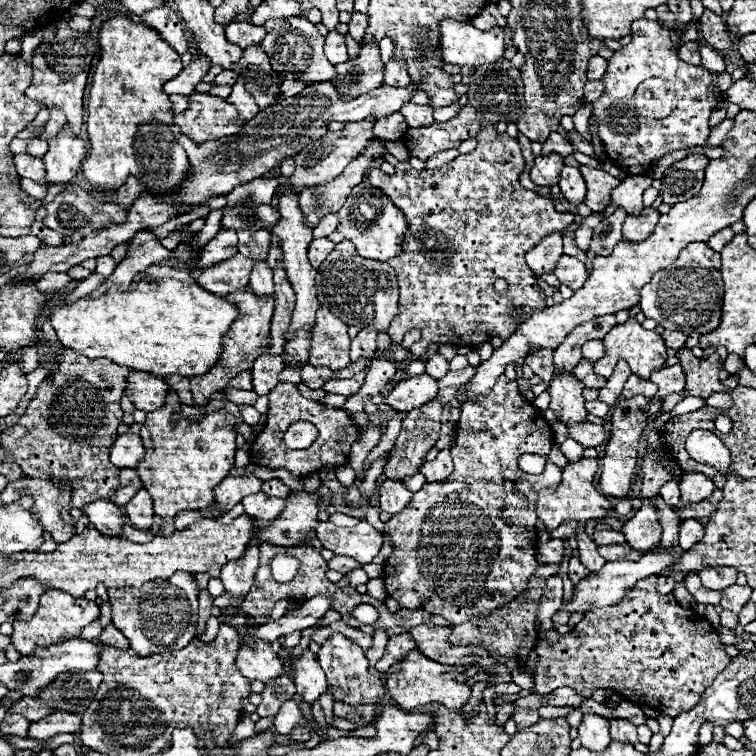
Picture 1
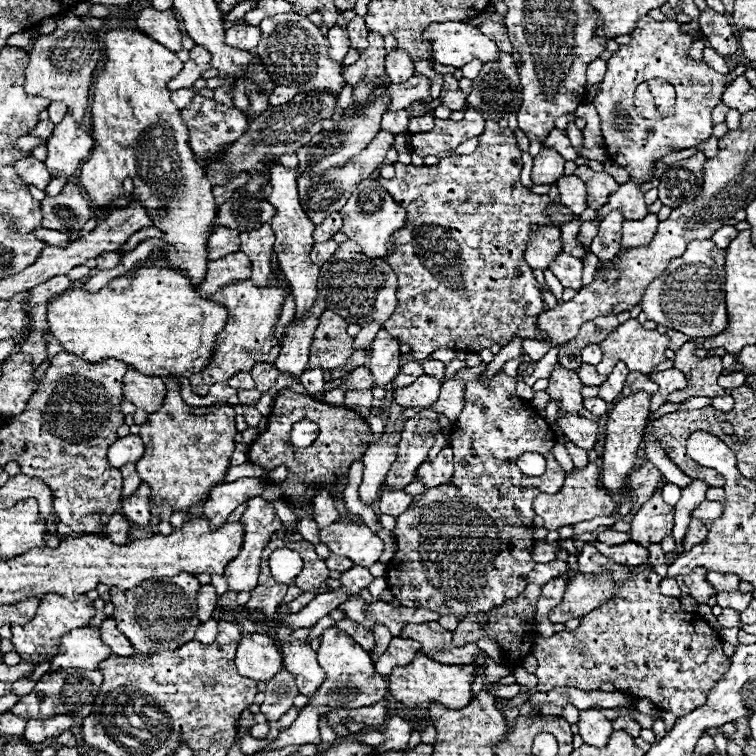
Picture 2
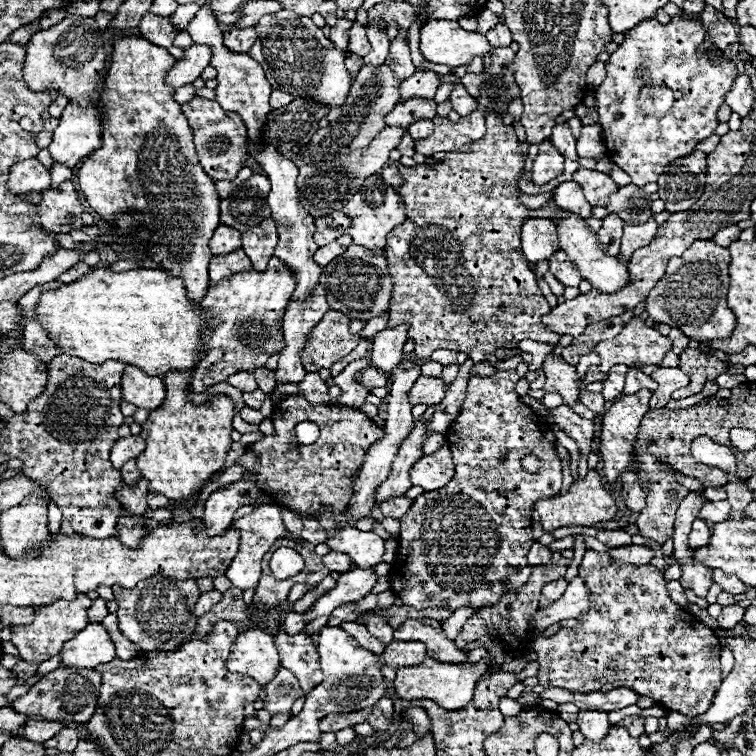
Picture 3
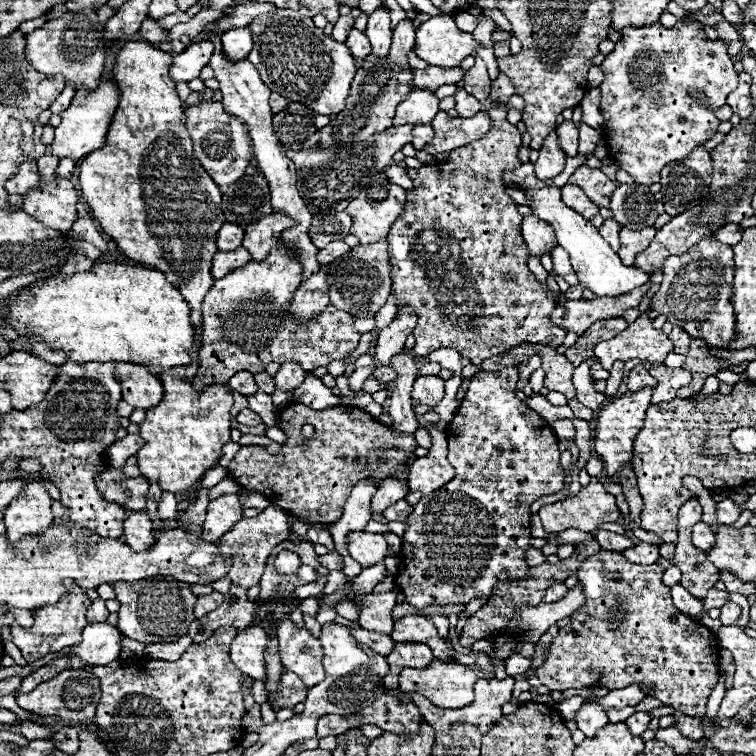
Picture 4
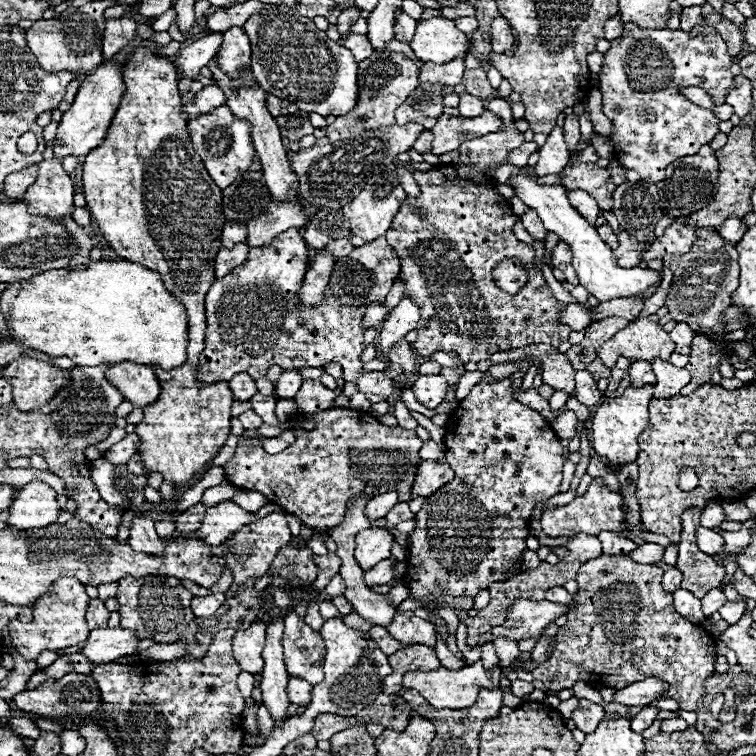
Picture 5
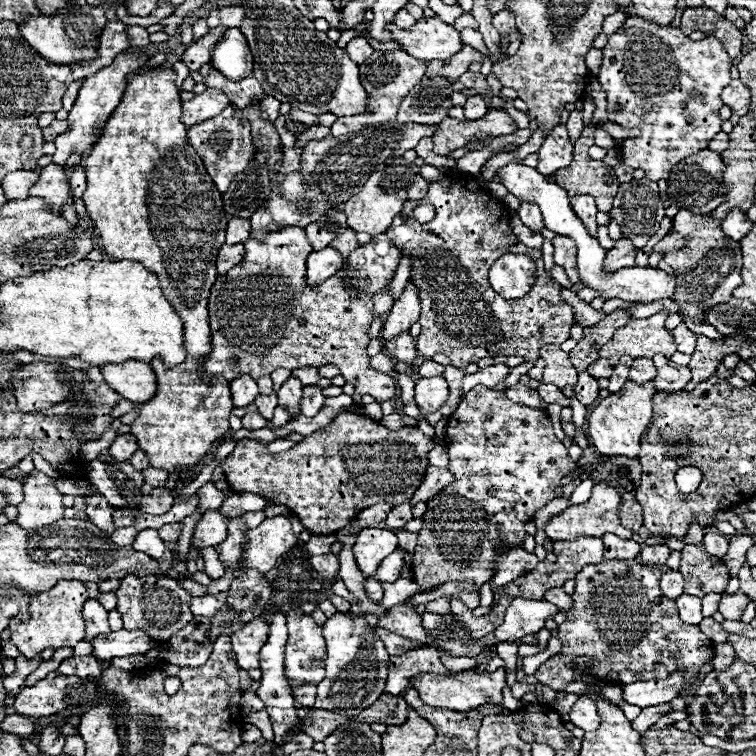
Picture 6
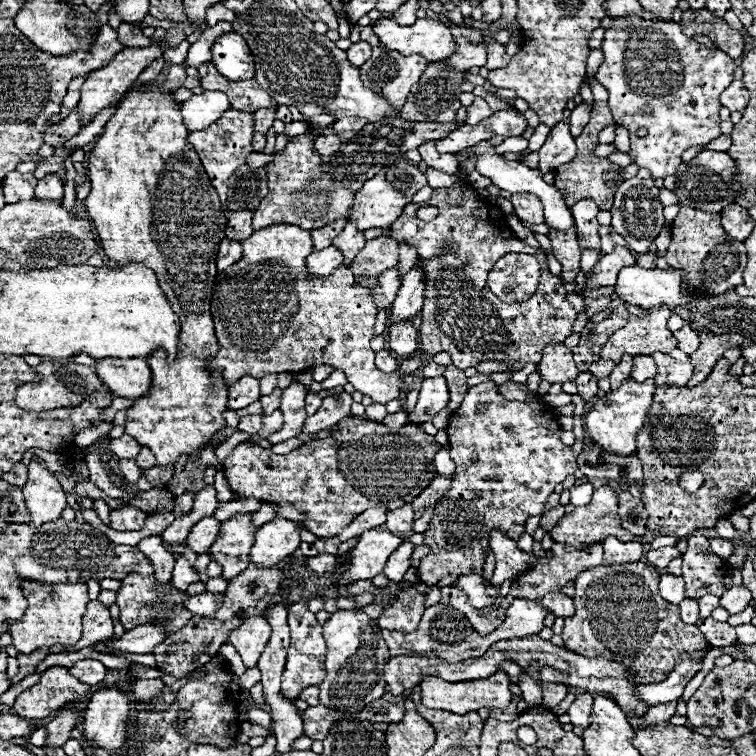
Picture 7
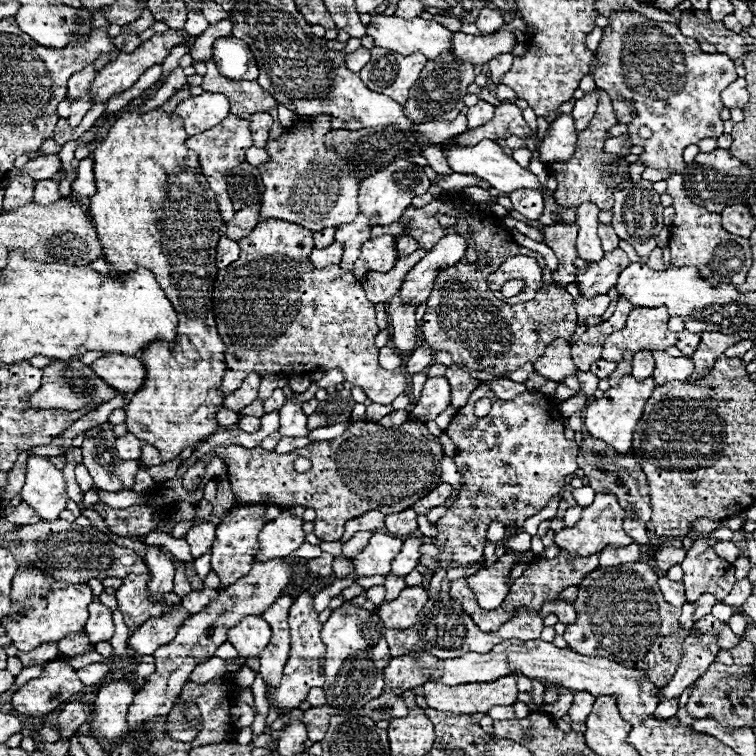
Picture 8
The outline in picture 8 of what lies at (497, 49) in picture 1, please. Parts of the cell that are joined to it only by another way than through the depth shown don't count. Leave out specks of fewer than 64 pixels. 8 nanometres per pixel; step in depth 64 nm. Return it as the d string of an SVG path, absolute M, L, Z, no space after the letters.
M372 16L366 34L374 38L376 46L404 56L424 52L426 58L436 58L440 52L452 48L452 32L438 22L424 18L400 20L398 16Z

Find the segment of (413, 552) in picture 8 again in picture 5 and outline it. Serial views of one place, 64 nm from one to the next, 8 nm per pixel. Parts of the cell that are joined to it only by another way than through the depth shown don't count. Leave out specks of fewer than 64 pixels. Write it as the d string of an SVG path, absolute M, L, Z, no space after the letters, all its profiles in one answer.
M390 556L384 562L376 564L376 568L372 568L372 570L368 570L364 574L366 584L372 586L372 584L388 584L388 582L392 582L394 580L394 566L396 564L398 564L398 560L394 556Z

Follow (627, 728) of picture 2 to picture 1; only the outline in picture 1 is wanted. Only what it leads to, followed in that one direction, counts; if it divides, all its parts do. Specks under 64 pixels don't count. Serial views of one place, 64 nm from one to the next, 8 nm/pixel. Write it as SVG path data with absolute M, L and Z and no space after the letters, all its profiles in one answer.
M610 720L610 734L614 740L626 740L626 742L636 742L636 726L628 720Z

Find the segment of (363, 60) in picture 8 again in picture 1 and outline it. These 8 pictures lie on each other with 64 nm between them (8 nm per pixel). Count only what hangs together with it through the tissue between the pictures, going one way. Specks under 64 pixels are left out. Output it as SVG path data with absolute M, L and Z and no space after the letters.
M354 12L354 14L352 14L352 20L348 22L348 28L350 28L350 36L352 36L358 44L362 44L362 42L364 42L366 28L368 28L366 16L360 14L360 12Z

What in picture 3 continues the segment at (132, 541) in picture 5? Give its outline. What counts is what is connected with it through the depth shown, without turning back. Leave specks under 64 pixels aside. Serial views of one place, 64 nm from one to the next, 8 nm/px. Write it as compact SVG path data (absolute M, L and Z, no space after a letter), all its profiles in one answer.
M122 516L118 520L118 538L130 548L138 548L140 540L148 534L148 520L144 516Z

